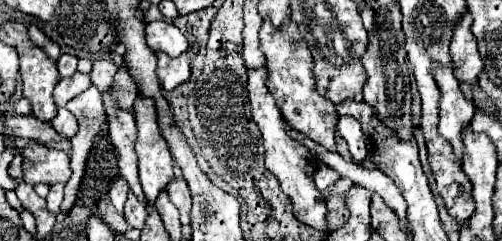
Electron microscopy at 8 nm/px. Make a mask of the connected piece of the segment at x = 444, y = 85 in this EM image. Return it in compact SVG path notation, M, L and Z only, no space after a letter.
M432 65L432 77L440 89L440 135L446 137L456 153L456 159L462 161L464 147L460 143L460 133L474 117L474 105L460 91L460 83L454 77L452 65Z

